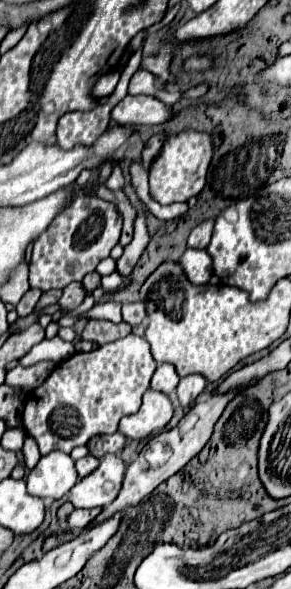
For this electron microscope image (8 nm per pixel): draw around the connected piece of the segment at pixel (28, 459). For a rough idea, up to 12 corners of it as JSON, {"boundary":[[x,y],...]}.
{"boundary":[[25,435],[21,453],[27,471],[41,459],[33,437]]}

